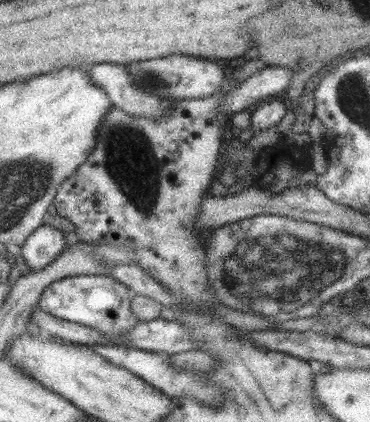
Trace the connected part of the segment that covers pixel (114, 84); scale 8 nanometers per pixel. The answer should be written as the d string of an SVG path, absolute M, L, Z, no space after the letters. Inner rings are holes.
M99 63L85 71L89 79L105 91L112 106L123 110L125 114L143 118L161 118L163 114L167 114L165 110L170 98L139 89L137 83L133 85L133 79L129 77L125 65Z

